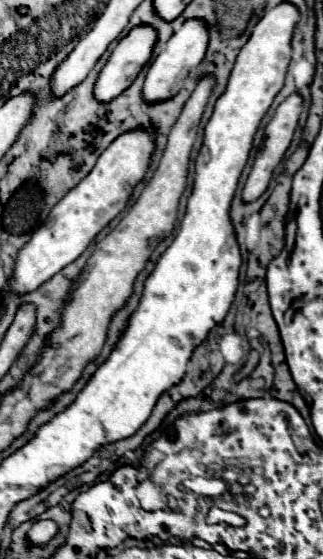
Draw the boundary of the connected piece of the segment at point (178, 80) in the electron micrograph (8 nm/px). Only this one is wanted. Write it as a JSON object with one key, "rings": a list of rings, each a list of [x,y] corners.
{"rings":[[[186,19],[182,23],[182,27],[166,41],[164,51],[152,61],[152,65],[146,73],[146,81],[144,81],[144,99],[164,101],[164,99],[170,99],[172,95],[176,95],[180,91],[184,79],[188,77],[188,73],[192,69],[196,69],[198,63],[204,59],[206,47],[208,47],[206,23],[202,19]]]}

